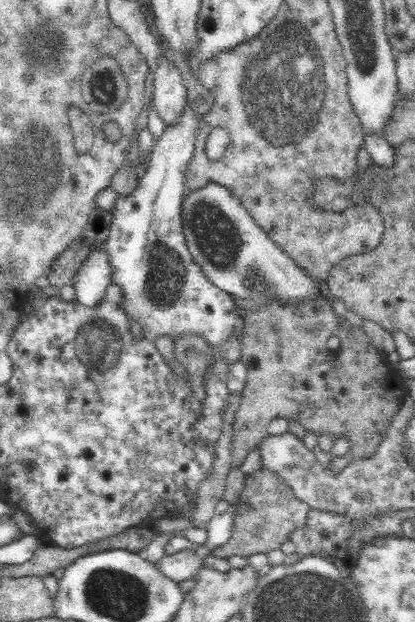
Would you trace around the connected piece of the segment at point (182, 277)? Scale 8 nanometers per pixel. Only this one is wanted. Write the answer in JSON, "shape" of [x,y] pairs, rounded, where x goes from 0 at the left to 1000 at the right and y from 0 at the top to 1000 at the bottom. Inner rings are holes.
{"shape":[[[451,153],[446,162],[441,164],[436,178],[427,183],[427,188],[414,196],[400,199],[400,204],[393,207],[393,214],[388,214],[388,217],[383,217],[383,220],[376,223],[373,233],[361,249],[359,267],[347,283],[333,289],[330,301],[308,315],[299,317],[287,314],[280,320],[275,334],[267,338],[270,354],[253,392],[258,400],[263,400],[263,408],[267,408],[267,424],[275,426],[270,449],[282,450],[282,453],[296,460],[301,473],[306,473],[301,492],[306,492],[306,498],[311,498],[311,513],[323,513],[345,524],[349,542],[357,542],[357,545],[366,545],[366,548],[373,550],[373,545],[383,539],[405,539],[414,543],[422,542],[422,539],[436,539],[436,535],[446,535],[446,532],[458,532],[458,535],[484,535],[516,558],[520,558],[523,568],[523,555],[528,555],[528,551],[537,551],[537,548],[542,548],[542,545],[557,539],[557,535],[564,535],[566,521],[576,516],[573,508],[578,506],[578,502],[573,502],[561,486],[561,476],[508,457],[499,449],[494,449],[494,444],[480,436],[480,431],[463,421],[458,404],[453,402],[443,381],[439,379],[431,347],[434,323],[441,310],[446,310],[451,305],[446,297],[439,296],[441,273],[448,270],[453,259],[465,249],[465,243],[470,241],[475,214],[480,211],[484,191],[487,188],[480,186],[480,180],[465,174],[460,159],[455,159],[455,154]]]}

